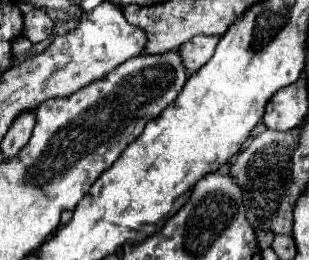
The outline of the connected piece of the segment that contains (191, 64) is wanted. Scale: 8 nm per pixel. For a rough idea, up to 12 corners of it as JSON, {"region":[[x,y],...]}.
{"region":[[195,36],[179,48],[191,74],[213,56],[217,36]]}

